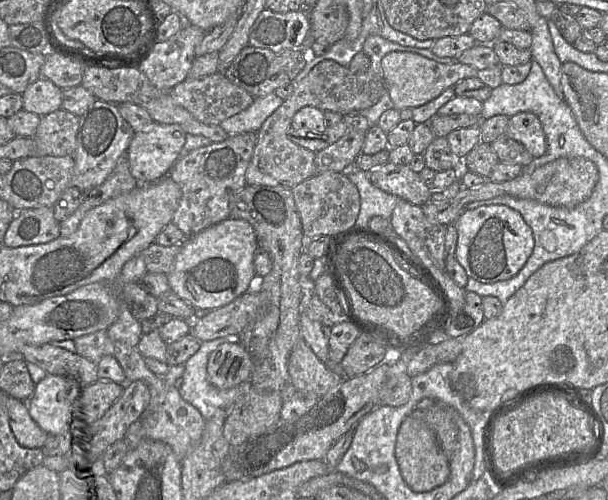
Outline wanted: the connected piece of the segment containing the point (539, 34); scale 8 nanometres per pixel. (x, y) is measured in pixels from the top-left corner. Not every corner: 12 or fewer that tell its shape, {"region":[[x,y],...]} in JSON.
{"region":[[540,17],[531,29],[532,59],[563,98],[562,63],[547,25]]}

